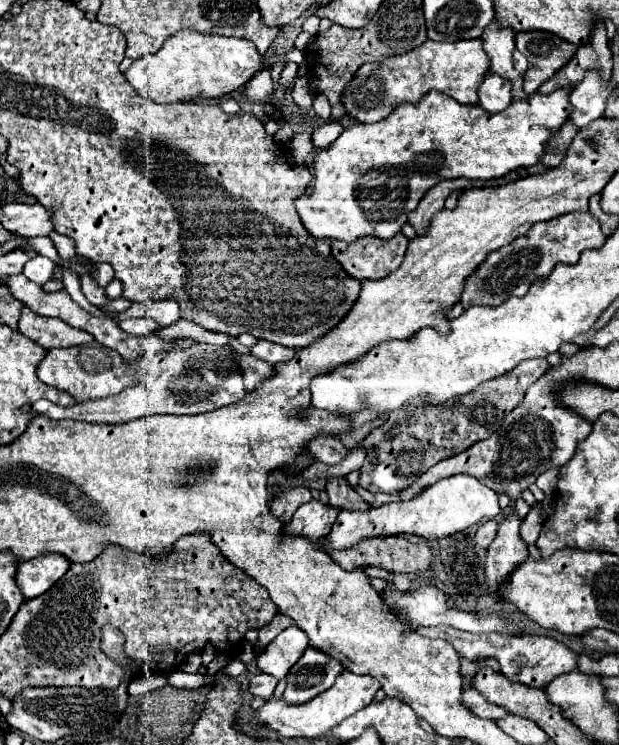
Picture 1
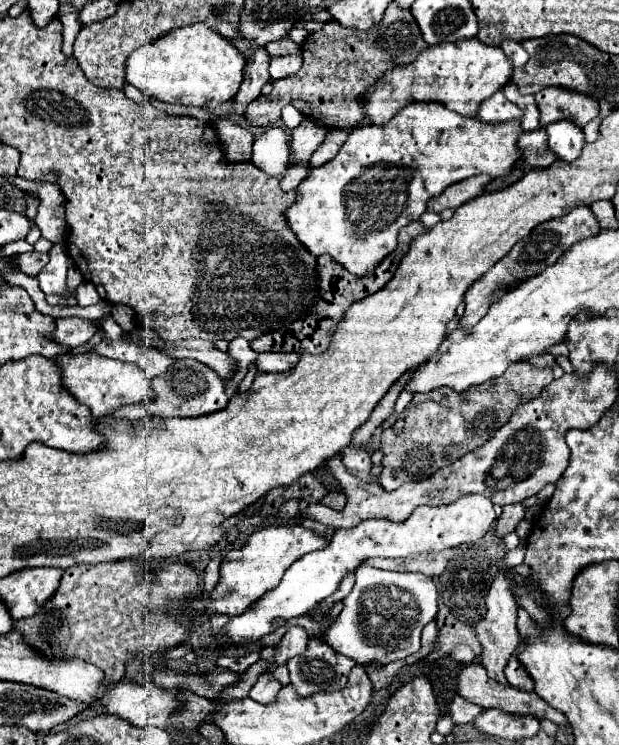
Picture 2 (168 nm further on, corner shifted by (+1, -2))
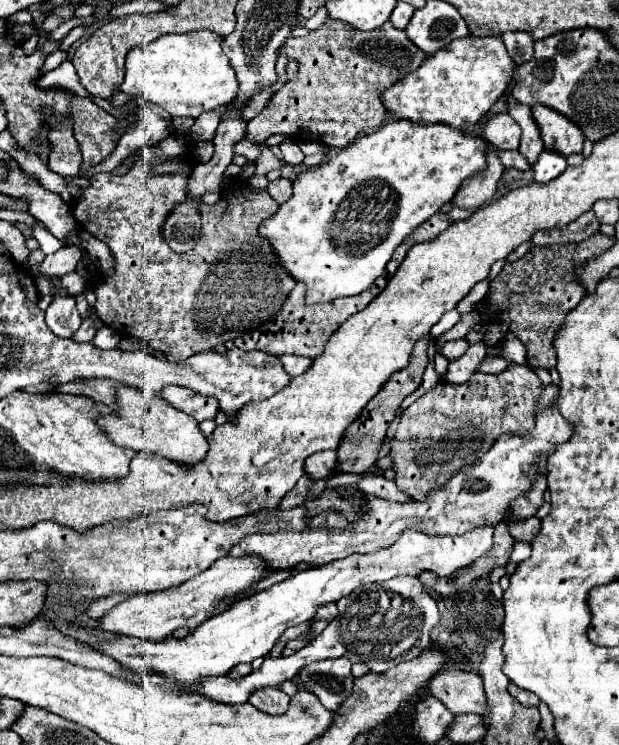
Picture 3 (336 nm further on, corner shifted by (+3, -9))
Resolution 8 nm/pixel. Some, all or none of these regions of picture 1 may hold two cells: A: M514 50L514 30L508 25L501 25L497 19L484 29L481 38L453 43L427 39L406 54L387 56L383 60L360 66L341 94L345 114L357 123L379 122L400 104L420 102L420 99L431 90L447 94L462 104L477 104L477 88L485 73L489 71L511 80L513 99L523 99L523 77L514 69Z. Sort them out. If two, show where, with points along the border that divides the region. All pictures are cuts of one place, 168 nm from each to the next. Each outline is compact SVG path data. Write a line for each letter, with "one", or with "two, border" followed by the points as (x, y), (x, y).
A: two, border (481, 38), (482, 48), (490, 62), (489, 67), (491, 70)

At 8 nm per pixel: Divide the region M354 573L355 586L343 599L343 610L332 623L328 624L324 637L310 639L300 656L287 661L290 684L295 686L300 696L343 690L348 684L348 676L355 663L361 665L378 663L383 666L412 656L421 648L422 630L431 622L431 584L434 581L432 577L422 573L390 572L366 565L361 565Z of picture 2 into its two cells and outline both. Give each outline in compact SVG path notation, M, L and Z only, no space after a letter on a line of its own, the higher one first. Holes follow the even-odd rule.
M361 565L355 573L355 586L343 599L343 610L325 629L323 641L335 650L344 654L352 661L361 665L378 663L381 666L403 660L417 653L421 648L422 630L431 622L431 584L432 577L422 573L409 573L389 570L379 570L371 566Z
M314 637L307 643L307 648L300 656L290 658L286 668L290 674L290 684L295 686L300 696L311 696L318 693L330 693L343 690L348 684L348 676L353 666L352 658L336 653L323 638Z

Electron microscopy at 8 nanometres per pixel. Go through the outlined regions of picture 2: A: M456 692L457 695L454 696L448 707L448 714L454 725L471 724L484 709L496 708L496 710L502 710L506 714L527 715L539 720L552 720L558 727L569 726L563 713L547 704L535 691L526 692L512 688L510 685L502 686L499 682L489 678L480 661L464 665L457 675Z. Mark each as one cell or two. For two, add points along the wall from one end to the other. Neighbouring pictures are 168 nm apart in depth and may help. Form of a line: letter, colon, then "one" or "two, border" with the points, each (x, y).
A: two, border (457, 695), (479, 705), (483, 709)

